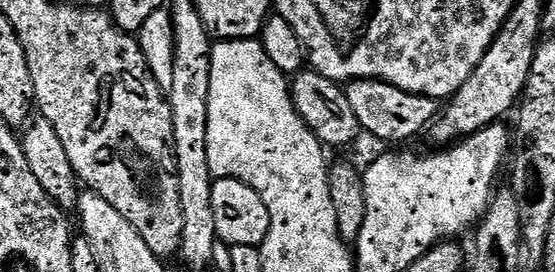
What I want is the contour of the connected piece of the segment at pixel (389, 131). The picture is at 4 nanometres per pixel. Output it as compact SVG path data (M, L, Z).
M351 81L343 90L362 130L381 141L405 141L419 131L424 132L439 116L438 98L403 93L386 81Z

